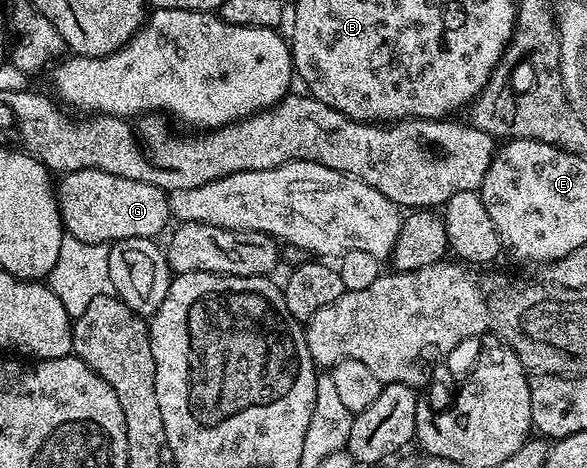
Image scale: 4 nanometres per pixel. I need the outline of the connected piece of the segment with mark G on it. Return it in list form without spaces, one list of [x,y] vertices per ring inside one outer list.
[[[71,170],[65,178],[55,186],[57,204],[61,212],[61,224],[68,237],[78,238],[84,242],[112,244],[124,238],[156,239],[157,233],[171,219],[171,198],[166,191],[160,190],[155,184],[143,180],[127,179],[123,176],[103,170]]]

